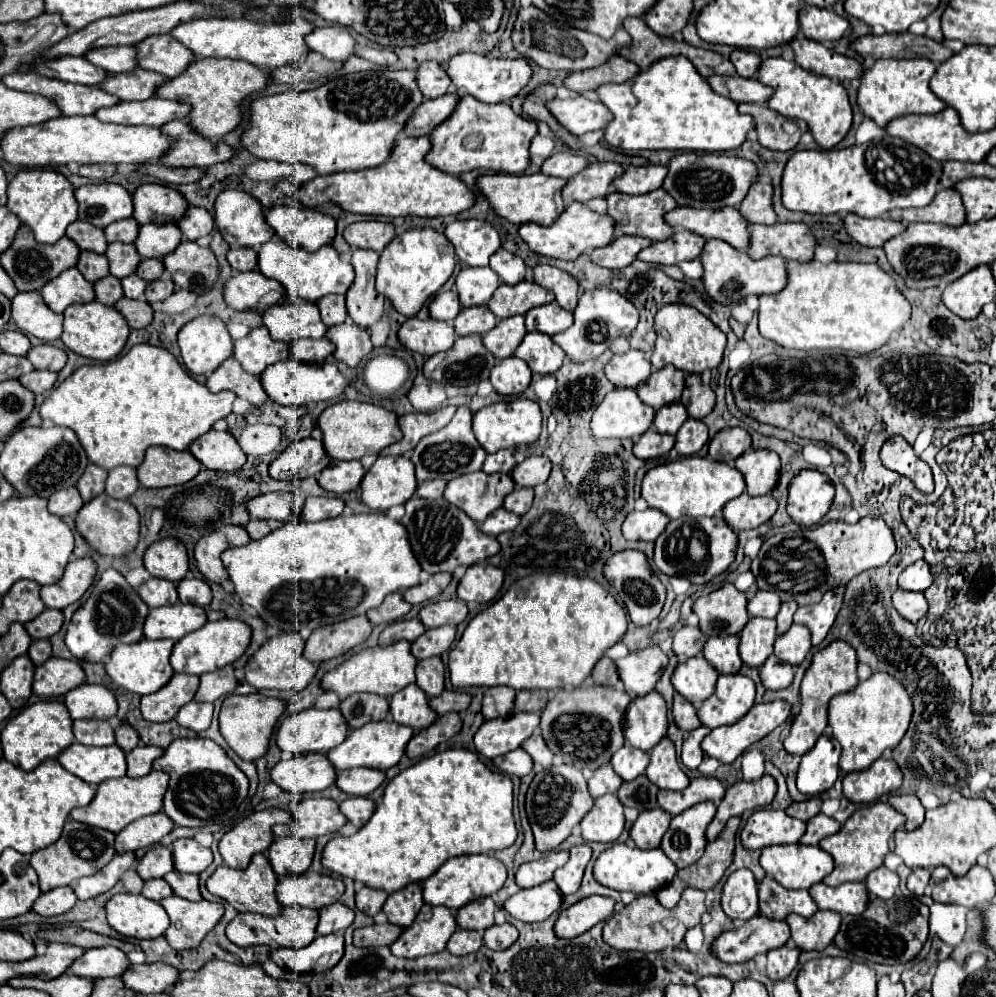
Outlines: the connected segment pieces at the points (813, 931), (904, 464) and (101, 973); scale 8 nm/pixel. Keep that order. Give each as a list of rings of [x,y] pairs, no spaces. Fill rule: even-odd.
[[[816,911],[812,917],[804,919],[802,915],[788,915],[786,923],[790,925],[790,935],[796,947],[804,951],[822,951],[834,941],[834,935],[840,927],[840,915],[836,911]]]
[[[890,437],[880,451],[880,459],[886,469],[896,471],[902,477],[908,477],[920,493],[928,495],[934,491],[930,467],[920,457],[914,455],[914,449],[906,439]]]
[[[98,947],[88,949],[76,965],[70,967],[68,973],[76,973],[88,979],[104,979],[104,977],[120,977],[130,967],[128,957],[116,947]]]

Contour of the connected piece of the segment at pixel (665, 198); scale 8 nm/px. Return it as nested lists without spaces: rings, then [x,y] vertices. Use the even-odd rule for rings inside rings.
[[[664,189],[648,195],[624,195],[612,193],[606,197],[608,215],[616,221],[616,229],[626,235],[640,235],[652,241],[664,241],[672,237],[672,227],[664,221],[664,215],[678,207],[678,203]]]

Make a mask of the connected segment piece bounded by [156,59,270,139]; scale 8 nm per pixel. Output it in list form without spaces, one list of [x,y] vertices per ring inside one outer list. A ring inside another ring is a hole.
[[[198,59],[182,75],[164,83],[156,95],[192,105],[190,125],[208,139],[222,139],[234,131],[242,121],[242,101],[258,91],[264,91],[270,81],[270,73],[248,61],[236,59]]]

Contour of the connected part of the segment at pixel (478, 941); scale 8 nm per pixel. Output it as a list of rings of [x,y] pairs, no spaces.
[[[458,929],[452,939],[448,941],[448,951],[452,955],[468,955],[468,953],[476,953],[482,945],[482,933],[480,931],[466,931],[466,929]]]

